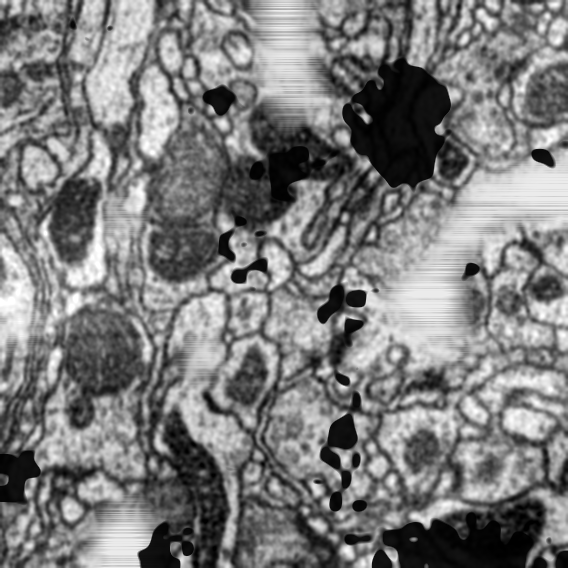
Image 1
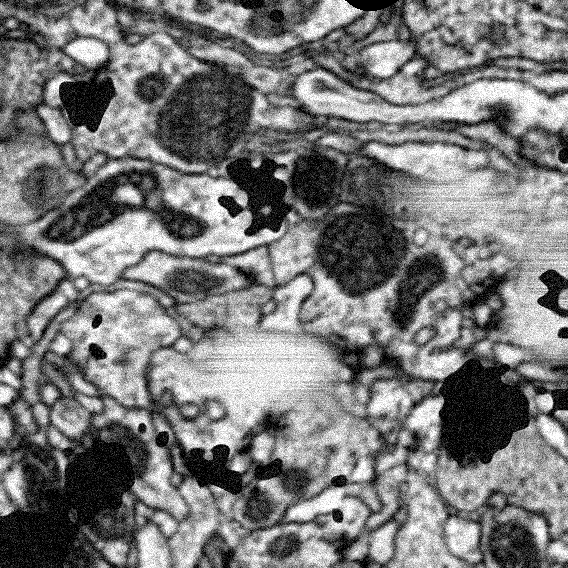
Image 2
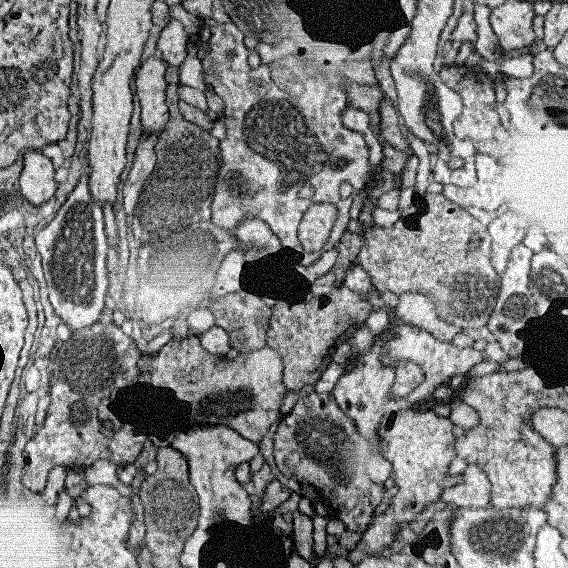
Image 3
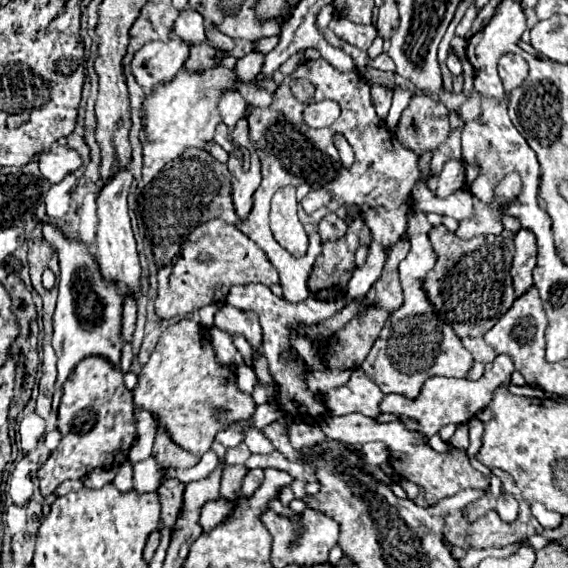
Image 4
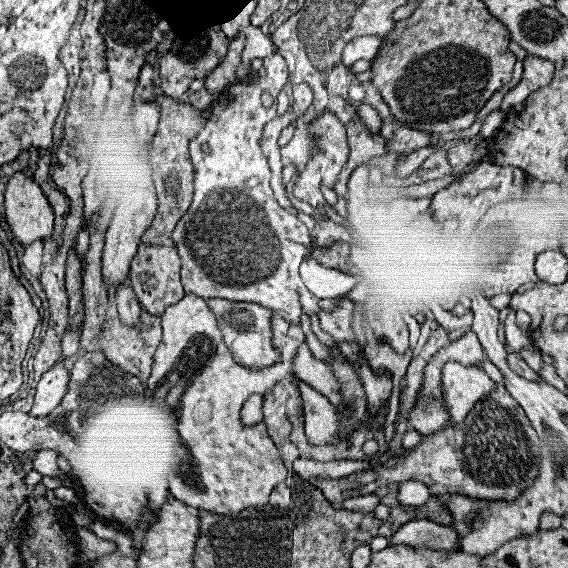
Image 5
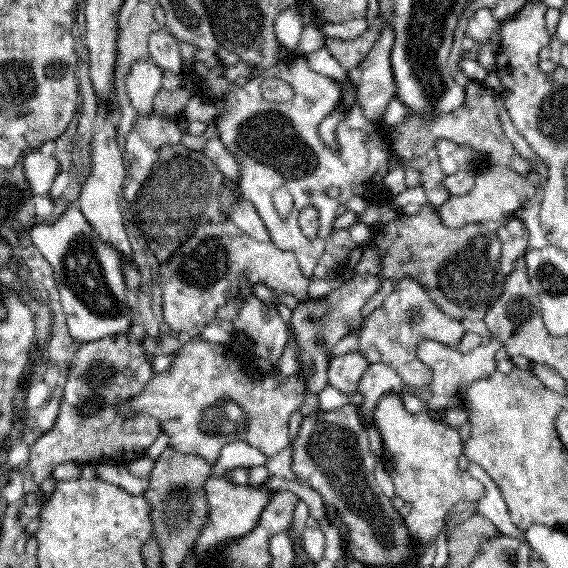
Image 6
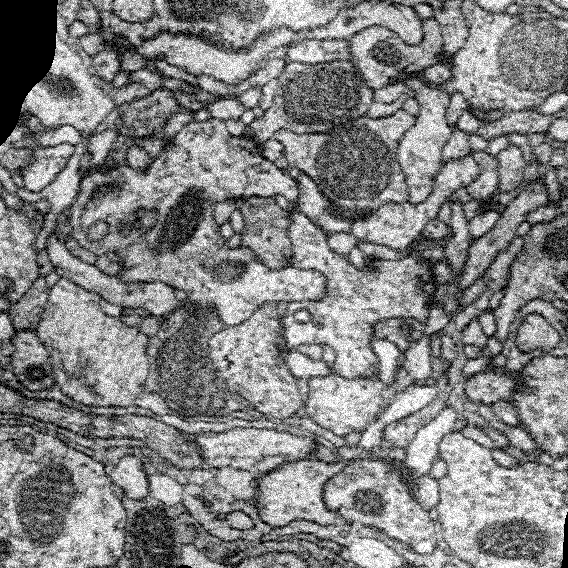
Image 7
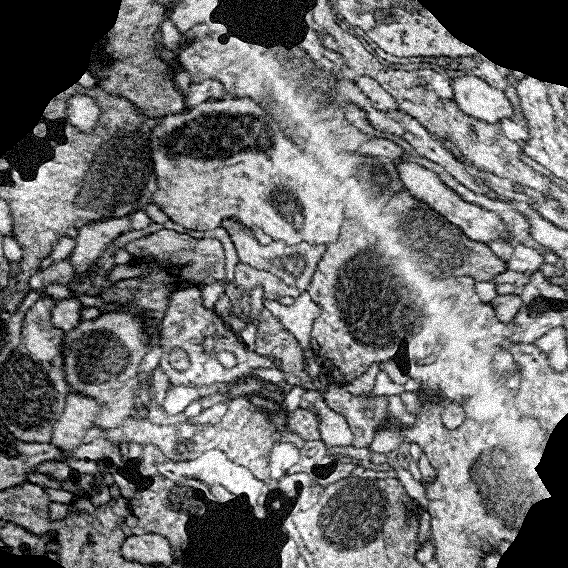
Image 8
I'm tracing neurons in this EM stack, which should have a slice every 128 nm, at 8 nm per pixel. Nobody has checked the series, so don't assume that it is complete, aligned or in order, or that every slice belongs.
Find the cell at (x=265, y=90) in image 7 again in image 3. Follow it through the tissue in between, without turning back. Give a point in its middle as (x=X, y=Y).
(x=497, y=185)

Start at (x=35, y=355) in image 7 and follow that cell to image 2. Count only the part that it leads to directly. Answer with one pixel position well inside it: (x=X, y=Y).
(x=444, y=164)

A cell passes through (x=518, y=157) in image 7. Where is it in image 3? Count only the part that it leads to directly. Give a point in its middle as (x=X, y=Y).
(x=420, y=445)

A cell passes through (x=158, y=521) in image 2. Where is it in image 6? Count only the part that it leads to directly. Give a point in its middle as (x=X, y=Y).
(x=455, y=418)

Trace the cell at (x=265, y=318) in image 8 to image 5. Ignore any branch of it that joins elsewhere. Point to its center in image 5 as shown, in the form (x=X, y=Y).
(x=338, y=258)

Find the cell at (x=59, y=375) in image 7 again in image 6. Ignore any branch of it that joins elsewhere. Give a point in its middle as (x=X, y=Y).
(x=150, y=133)

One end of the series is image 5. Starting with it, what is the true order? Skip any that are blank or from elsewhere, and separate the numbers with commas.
5, 8, 2, 1, 3, 6, 4, 7

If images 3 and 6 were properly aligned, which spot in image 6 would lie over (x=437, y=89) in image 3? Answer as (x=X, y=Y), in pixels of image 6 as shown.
(x=441, y=85)

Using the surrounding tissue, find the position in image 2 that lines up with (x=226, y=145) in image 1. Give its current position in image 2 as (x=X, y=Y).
(x=412, y=225)

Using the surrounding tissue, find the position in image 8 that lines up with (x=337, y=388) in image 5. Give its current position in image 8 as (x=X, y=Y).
(x=190, y=282)

